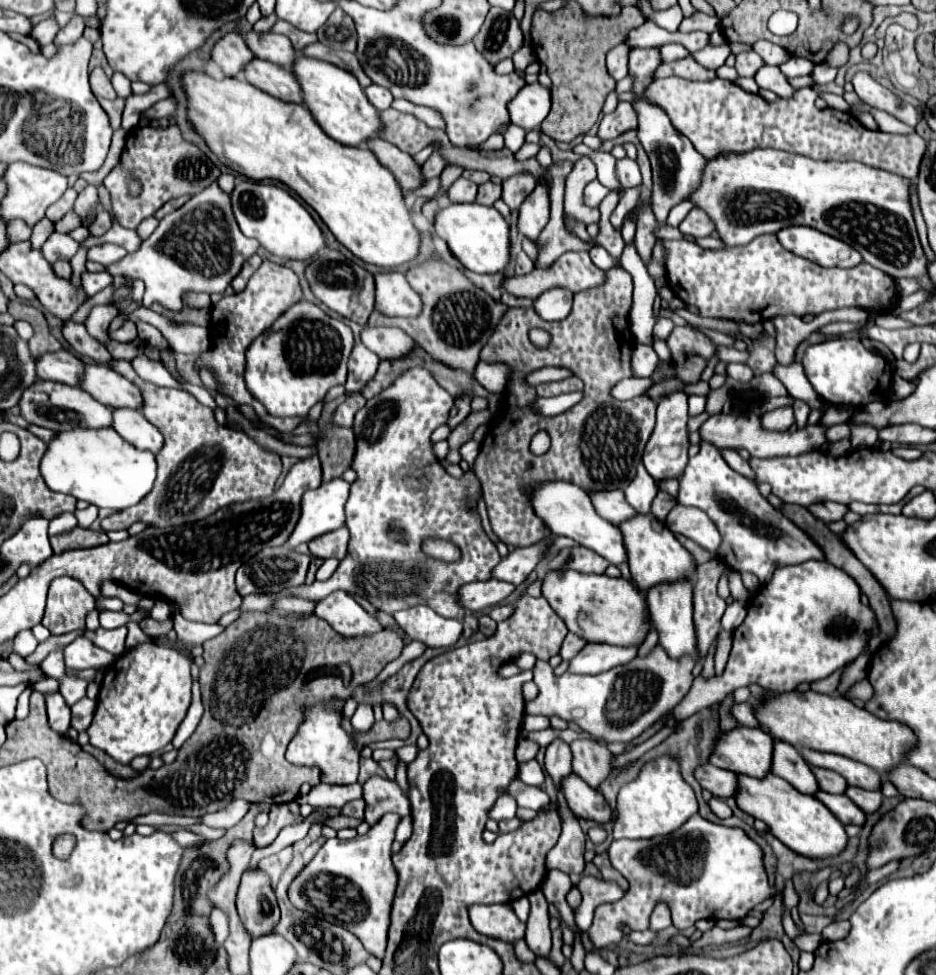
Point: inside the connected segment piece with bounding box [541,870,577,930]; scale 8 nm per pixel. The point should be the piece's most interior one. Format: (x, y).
(556, 884)

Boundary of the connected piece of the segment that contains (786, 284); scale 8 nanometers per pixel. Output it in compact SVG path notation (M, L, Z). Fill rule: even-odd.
M759 236L749 242L749 246L725 248L725 250L703 250L697 244L685 240L663 240L665 248L665 268L667 268L667 284L677 298L681 298L687 306L697 306L701 316L709 318L725 318L735 322L765 322L777 314L821 314L825 310L837 310L845 306L871 308L873 302L881 302L883 308L891 308L897 300L895 282L883 274L881 270L861 262L855 268L823 268L801 256L785 250L775 236Z

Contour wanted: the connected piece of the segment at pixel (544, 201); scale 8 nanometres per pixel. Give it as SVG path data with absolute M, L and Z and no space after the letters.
M537 186L529 198L521 204L517 218L517 232L531 242L537 242L541 230L549 220L549 190L545 186Z

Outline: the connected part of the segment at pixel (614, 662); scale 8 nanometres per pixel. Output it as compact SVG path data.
M585 644L585 648L569 662L567 672L569 674L601 674L601 672L607 672L607 670L611 670L615 666L631 662L635 656L637 656L637 650L633 650L633 648L625 650L623 646L593 646L593 644Z

